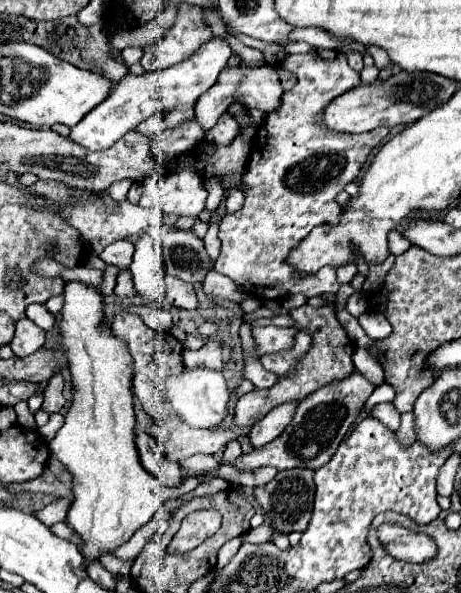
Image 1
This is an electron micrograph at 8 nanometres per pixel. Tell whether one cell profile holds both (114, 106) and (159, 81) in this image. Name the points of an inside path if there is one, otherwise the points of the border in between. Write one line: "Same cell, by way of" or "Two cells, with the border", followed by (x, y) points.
Same cell, by way of (117, 102), (156, 84)

